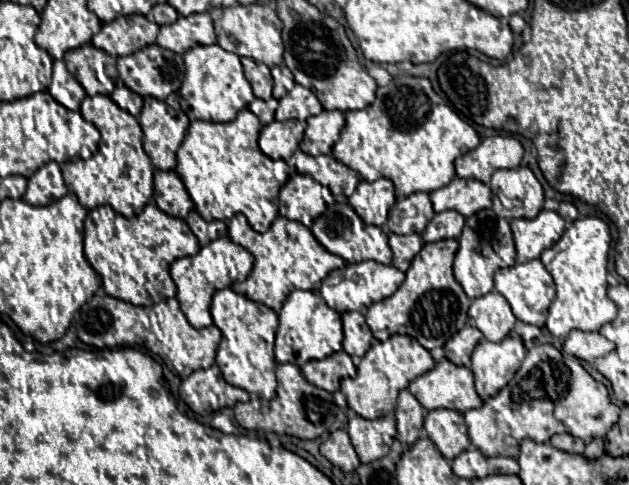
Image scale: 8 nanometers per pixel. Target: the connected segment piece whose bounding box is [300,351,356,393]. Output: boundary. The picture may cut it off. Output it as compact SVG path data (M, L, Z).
M346 351L332 353L324 359L318 359L318 361L308 361L306 365L300 367L300 371L312 385L326 389L330 393L334 393L338 389L342 377L356 375L356 367Z

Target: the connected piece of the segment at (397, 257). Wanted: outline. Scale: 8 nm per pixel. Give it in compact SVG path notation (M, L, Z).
M390 233L390 247L392 247L392 265L398 267L400 271L406 271L410 267L410 261L414 259L414 255L422 249L424 241L420 235L412 233L412 235L396 235Z

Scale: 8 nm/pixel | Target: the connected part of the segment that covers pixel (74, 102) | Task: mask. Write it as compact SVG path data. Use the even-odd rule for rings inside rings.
M63 60L53 61L52 83L48 87L50 95L70 111L78 111L82 99L86 97L84 87L78 83L78 79L66 69Z

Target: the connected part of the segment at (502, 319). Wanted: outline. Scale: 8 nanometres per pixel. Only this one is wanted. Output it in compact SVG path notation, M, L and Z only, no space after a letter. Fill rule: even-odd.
M498 291L474 299L468 309L467 324L478 327L488 341L502 341L517 320L508 301Z

